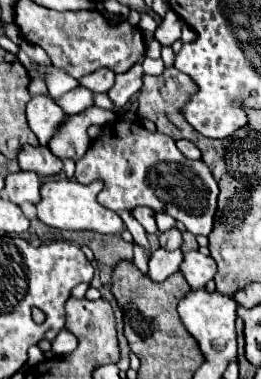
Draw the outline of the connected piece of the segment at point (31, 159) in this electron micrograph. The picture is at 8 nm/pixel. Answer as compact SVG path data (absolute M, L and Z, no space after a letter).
M26 145L18 153L18 163L22 171L34 171L40 177L52 177L62 171L62 159L48 151L46 145Z

